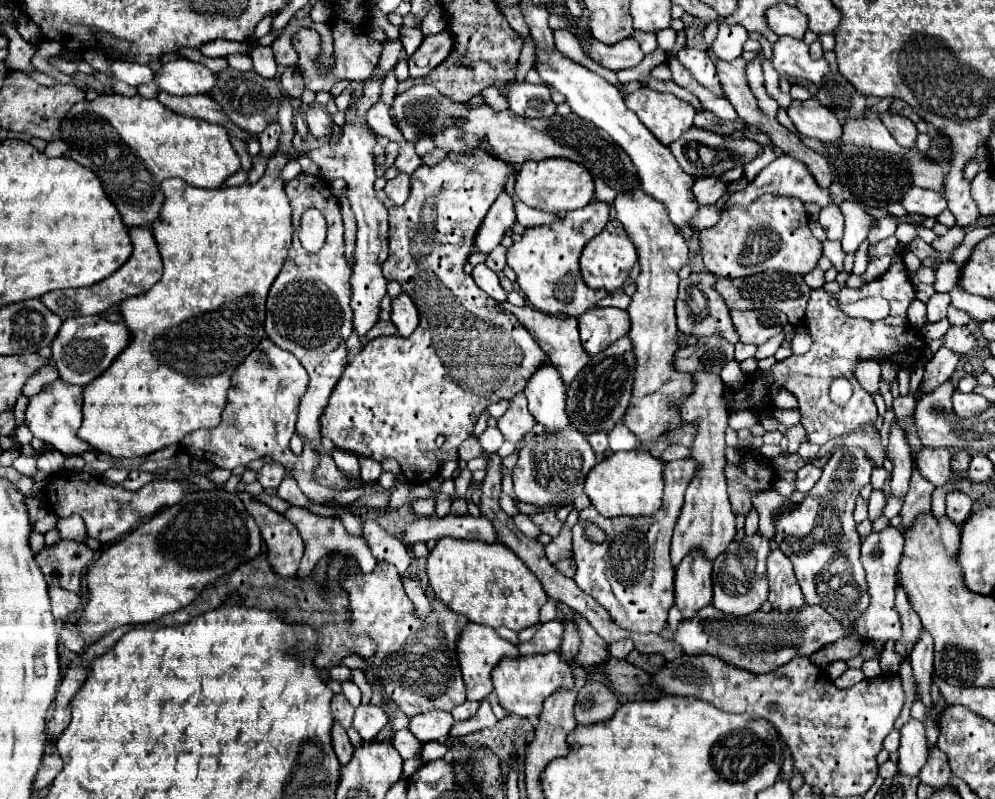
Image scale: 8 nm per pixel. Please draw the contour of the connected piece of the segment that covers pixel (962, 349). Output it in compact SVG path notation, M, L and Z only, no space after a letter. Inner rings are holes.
M949 327L949 331L945 333L945 347L967 355L977 347L977 339L965 327L963 329L961 327Z

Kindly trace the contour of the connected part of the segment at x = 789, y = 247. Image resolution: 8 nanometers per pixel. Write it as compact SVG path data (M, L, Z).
M761 195L747 207L723 209L717 225L699 231L699 253L705 267L717 277L749 277L765 269L805 275L815 269L821 257L821 241L811 235L809 215L801 201Z

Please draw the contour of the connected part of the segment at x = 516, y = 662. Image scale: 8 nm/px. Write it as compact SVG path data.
M557 653L533 655L533 657L517 657L501 661L499 669L493 669L493 687L499 697L501 707L507 713L519 717L539 717L543 709L543 701L559 689L575 689L575 679L569 663L565 663Z

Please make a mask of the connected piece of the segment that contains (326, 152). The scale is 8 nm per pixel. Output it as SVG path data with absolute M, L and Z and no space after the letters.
M369 77L365 81L363 95L355 99L353 109L347 111L347 123L343 129L343 137L337 145L321 143L317 149L307 151L307 157L311 157L323 171L325 179L341 177L347 181L347 199L351 203L351 209L357 219L357 241L355 241L355 265L351 273L351 309L353 309L353 329L363 341L369 329L379 321L379 305L385 297L387 281L383 277L381 265L387 259L387 209L383 203L375 197L373 183L377 179L375 175L375 137L371 135L371 129L365 123L367 111L379 101L379 89L381 81L375 77Z

